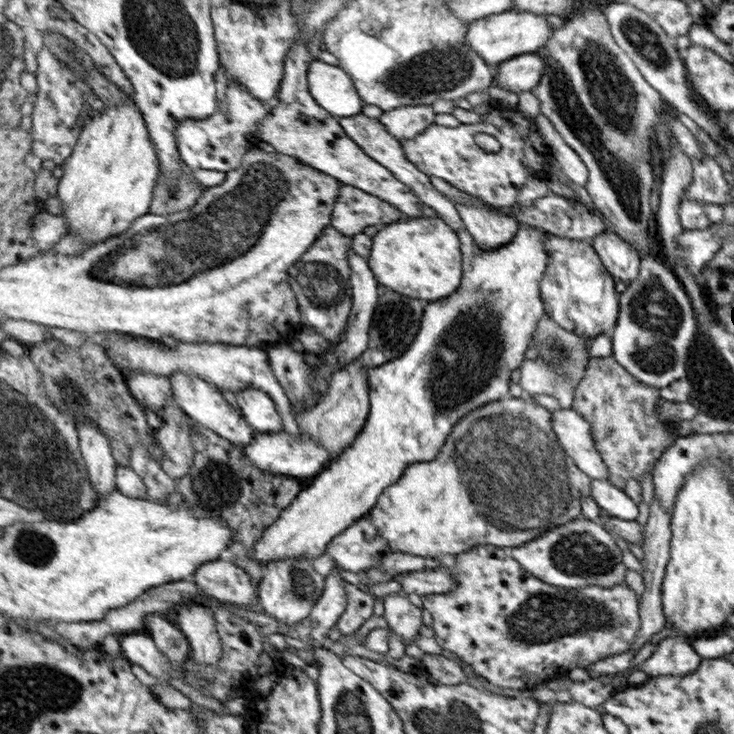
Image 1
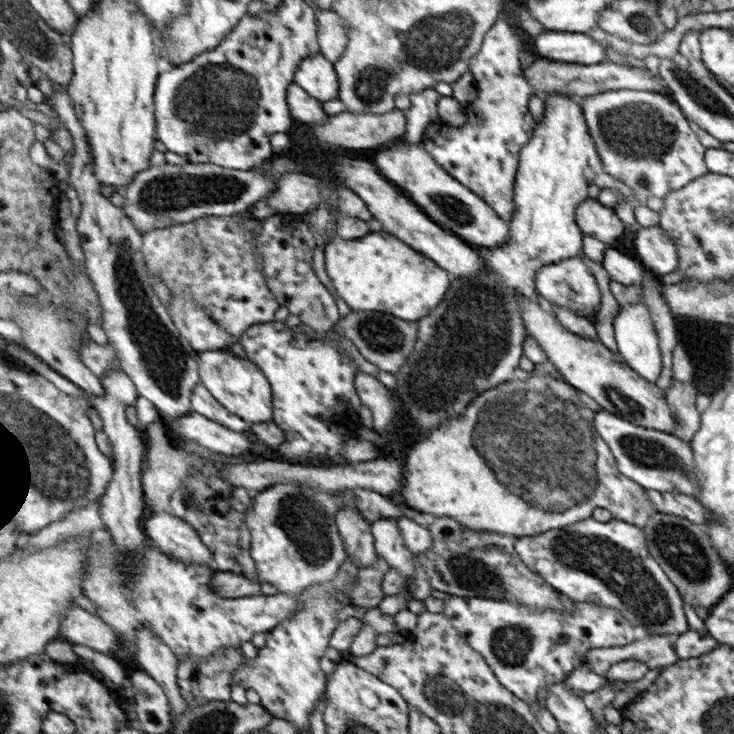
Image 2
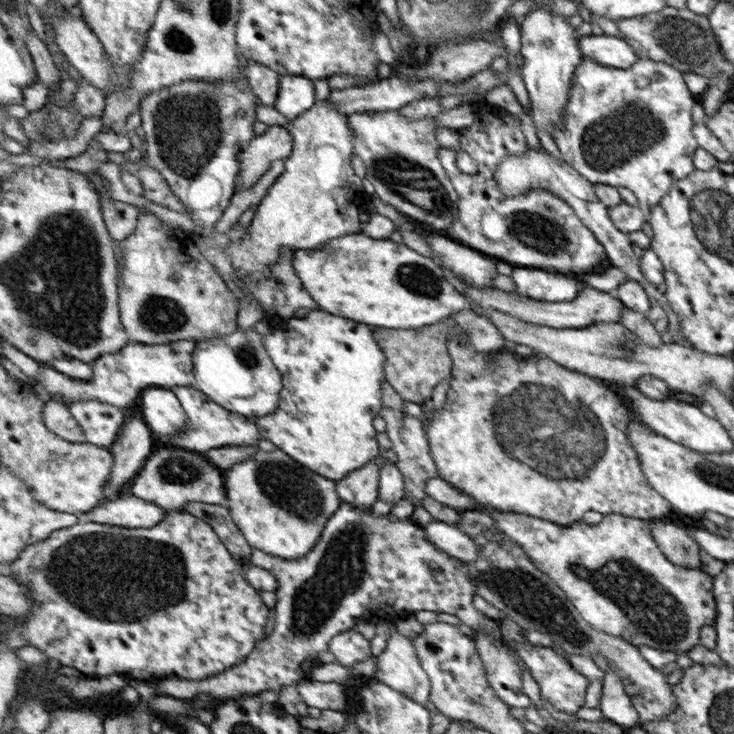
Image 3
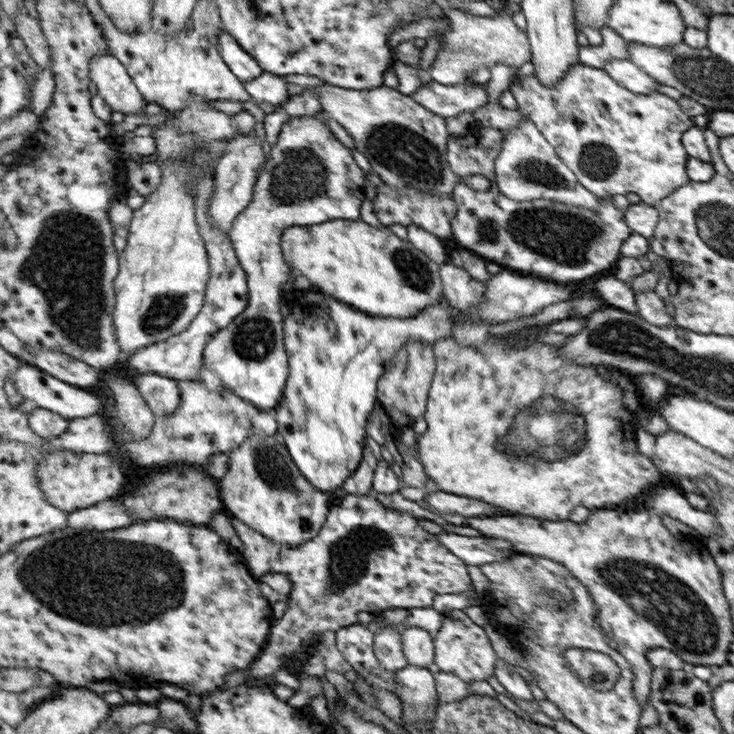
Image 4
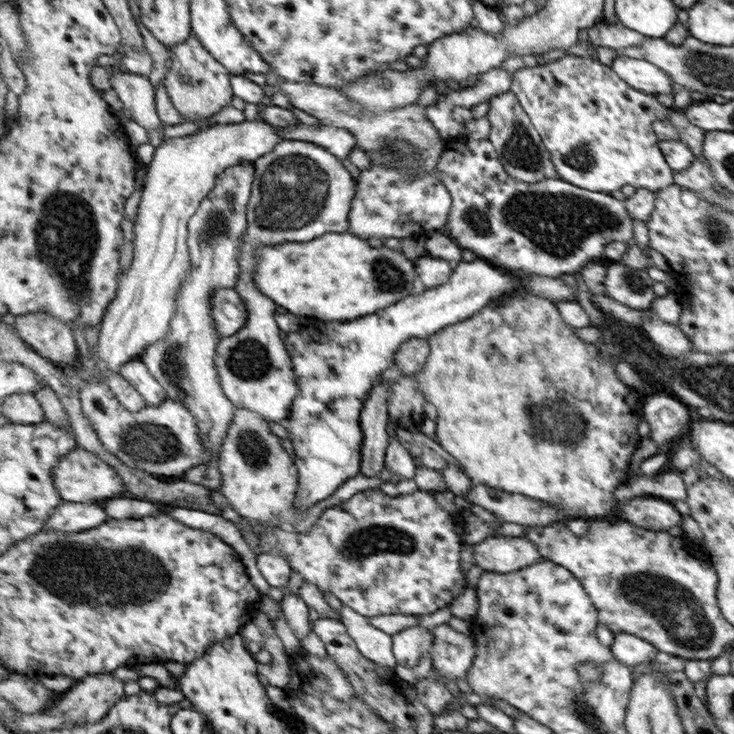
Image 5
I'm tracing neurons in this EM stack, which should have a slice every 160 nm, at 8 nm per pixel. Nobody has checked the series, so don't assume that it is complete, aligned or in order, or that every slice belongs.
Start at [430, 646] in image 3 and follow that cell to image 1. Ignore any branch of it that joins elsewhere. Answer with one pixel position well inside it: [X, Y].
[458, 727]

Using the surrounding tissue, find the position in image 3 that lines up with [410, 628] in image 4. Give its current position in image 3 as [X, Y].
[405, 641]

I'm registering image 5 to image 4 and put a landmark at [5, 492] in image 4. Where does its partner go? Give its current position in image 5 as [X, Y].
[0, 486]

